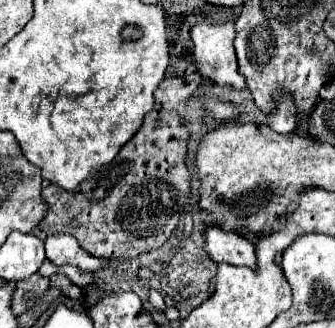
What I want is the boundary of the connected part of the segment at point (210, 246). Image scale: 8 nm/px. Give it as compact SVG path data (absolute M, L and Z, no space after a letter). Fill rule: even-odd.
M207 227L203 231L205 249L215 263L231 263L231 265L247 265L255 267L255 245L235 231L225 231L221 227Z

